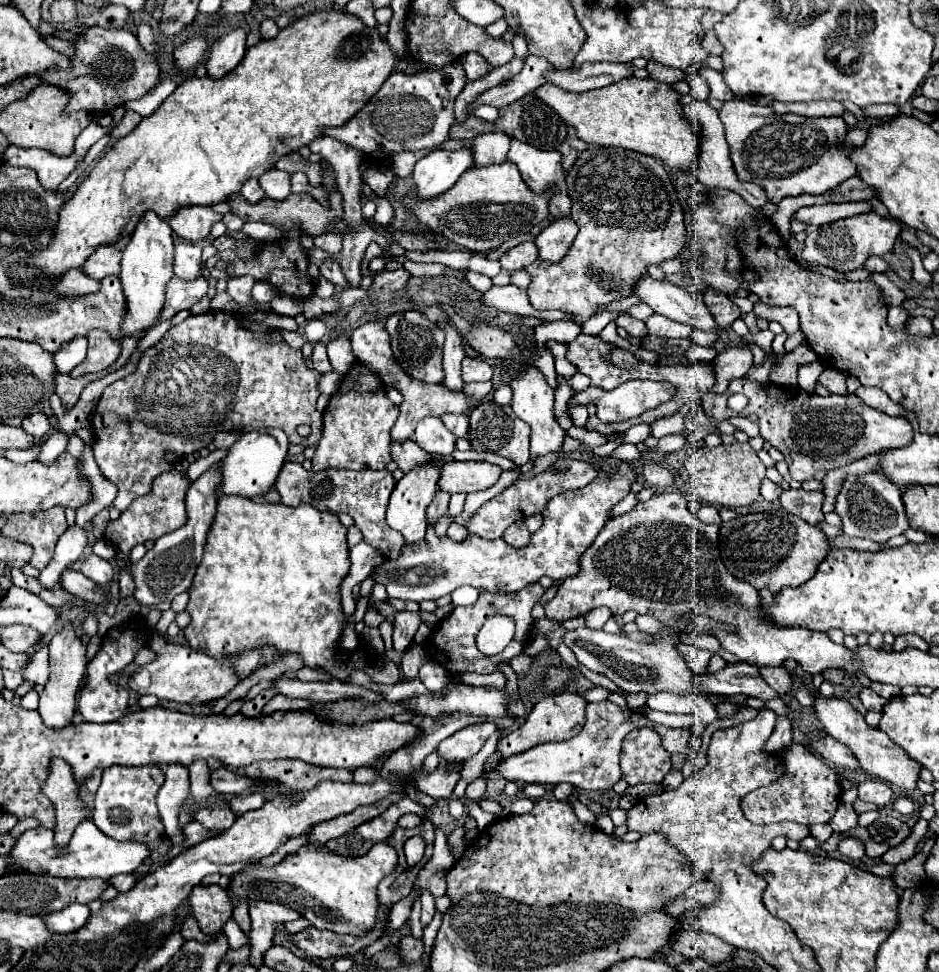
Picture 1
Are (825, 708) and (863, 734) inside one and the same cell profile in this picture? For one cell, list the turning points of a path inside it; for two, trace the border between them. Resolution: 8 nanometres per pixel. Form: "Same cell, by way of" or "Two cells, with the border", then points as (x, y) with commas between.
Same cell, by way of (847, 734)

